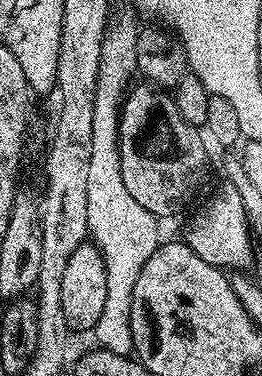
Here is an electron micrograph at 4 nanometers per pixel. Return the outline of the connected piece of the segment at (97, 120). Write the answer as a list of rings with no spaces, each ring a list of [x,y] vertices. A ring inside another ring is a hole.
[[[126,20],[109,25],[102,42],[102,61],[98,67],[98,85],[94,91],[92,112],[92,142],[88,150],[88,232],[97,244],[106,267],[108,298],[104,298],[104,310],[100,322],[92,329],[92,336],[98,339],[97,347],[117,356],[130,356],[134,351],[130,311],[132,290],[136,290],[136,278],[144,270],[144,262],[152,258],[158,249],[159,217],[153,216],[124,186],[124,174],[120,174],[120,150],[118,149],[118,113],[127,95],[126,83],[135,75],[135,52],[140,30]],[[106,328],[110,328],[106,332]],[[110,340],[118,344],[113,344]]]

